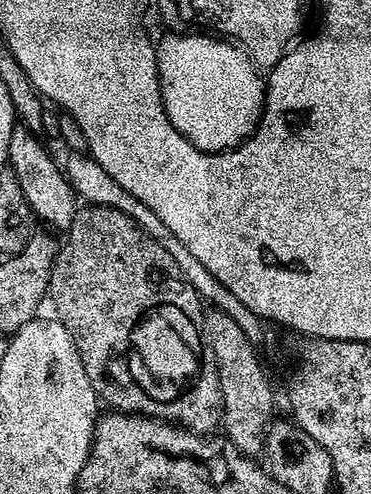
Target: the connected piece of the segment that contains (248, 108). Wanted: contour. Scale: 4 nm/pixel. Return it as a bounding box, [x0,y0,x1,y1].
[156,31,267,153]

